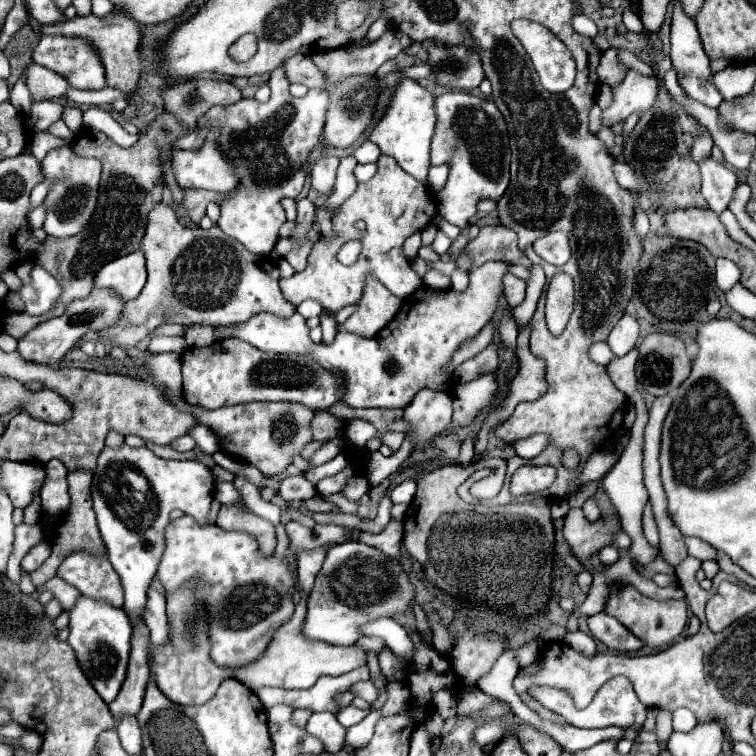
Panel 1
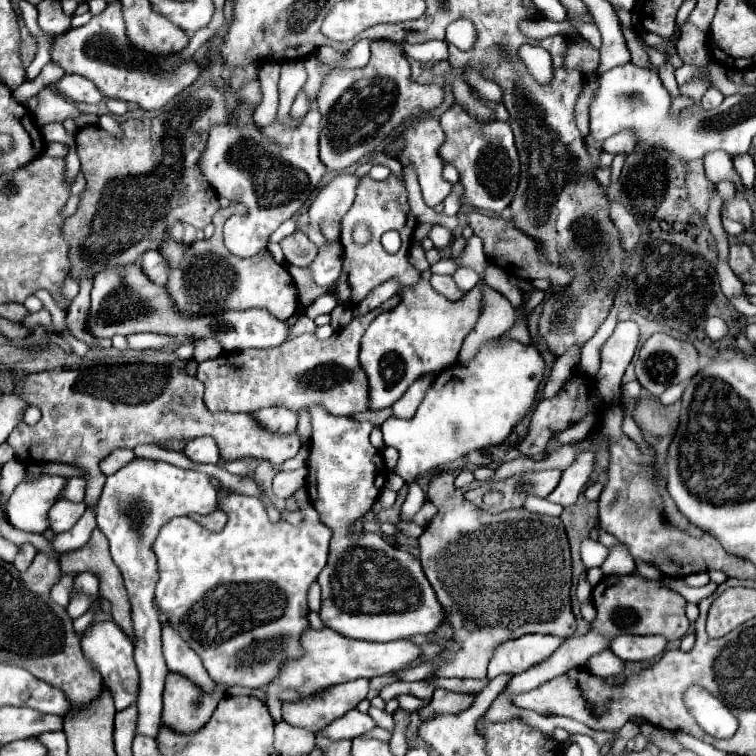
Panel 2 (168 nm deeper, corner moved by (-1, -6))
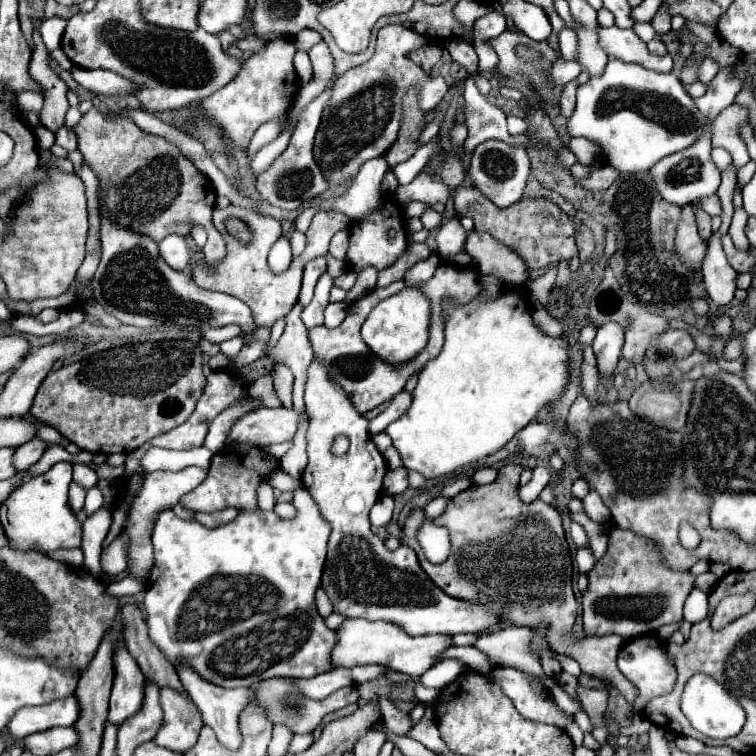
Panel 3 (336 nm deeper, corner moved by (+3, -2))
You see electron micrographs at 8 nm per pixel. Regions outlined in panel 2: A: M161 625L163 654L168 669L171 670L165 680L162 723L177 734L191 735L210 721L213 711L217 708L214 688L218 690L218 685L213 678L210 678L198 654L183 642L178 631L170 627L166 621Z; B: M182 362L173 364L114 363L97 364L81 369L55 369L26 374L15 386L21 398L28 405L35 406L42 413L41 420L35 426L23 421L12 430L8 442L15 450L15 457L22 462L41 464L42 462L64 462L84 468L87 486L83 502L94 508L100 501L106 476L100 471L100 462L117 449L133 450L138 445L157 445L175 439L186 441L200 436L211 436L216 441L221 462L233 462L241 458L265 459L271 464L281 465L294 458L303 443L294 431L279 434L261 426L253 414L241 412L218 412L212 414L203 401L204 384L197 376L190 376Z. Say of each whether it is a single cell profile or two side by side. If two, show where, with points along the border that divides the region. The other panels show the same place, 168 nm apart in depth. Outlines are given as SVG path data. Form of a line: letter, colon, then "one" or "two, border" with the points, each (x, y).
A: two, border (171, 673), (179, 673), (184, 678), (192, 681), (207, 695), (213, 695)
B: one

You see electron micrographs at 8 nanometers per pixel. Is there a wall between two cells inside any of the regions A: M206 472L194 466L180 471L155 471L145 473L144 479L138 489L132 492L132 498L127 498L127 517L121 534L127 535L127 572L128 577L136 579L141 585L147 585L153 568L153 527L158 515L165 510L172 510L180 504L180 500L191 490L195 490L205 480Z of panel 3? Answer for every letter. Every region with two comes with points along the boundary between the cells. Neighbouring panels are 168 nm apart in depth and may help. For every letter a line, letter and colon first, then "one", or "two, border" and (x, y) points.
A: one

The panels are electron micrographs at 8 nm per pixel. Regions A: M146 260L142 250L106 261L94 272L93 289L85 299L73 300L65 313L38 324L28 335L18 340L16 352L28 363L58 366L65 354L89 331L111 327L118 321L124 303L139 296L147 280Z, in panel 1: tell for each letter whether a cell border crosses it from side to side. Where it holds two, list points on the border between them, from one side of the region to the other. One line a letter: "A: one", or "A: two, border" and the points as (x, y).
A: two, border (93, 289), (100, 287), (108, 288), (123, 303)

